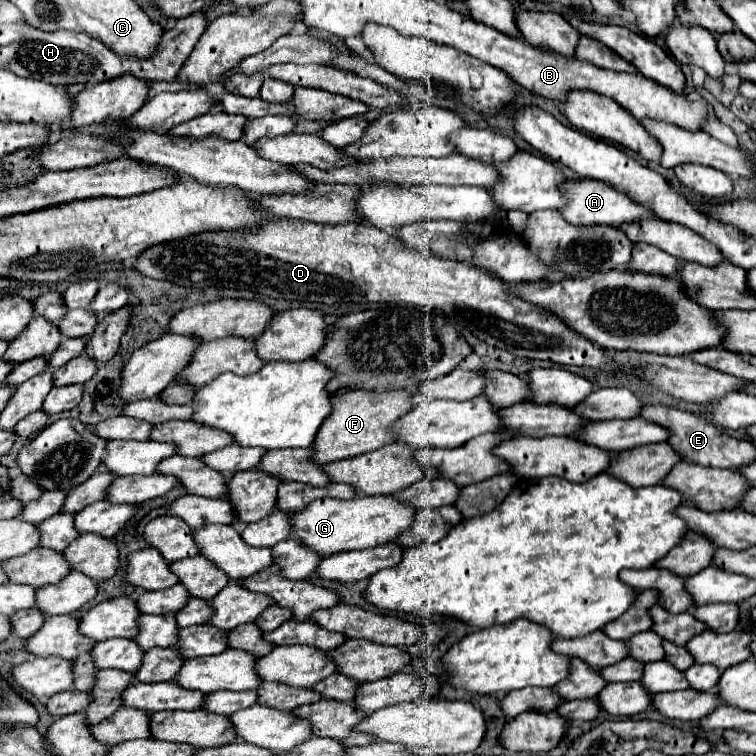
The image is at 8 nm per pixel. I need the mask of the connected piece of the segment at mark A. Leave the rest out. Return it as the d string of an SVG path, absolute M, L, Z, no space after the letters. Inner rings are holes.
M584 178L584 180L566 184L562 190L566 192L568 206L562 208L560 212L566 222L576 224L576 226L592 226L592 224L622 226L628 222L640 222L644 218L654 218L654 214L648 208L638 206L638 202L628 198L628 194L622 194L622 190L616 190L616 186L610 186L610 182L596 182L596 180Z

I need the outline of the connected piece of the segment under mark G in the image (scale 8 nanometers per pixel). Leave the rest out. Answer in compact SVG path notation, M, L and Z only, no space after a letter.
M356 496L352 500L338 498L322 498L314 500L302 512L292 516L294 536L314 548L318 554L330 556L346 550L364 550L388 544L398 538L408 526L412 526L412 518L416 518L416 510L412 506L404 506L404 502L396 502L394 496Z

